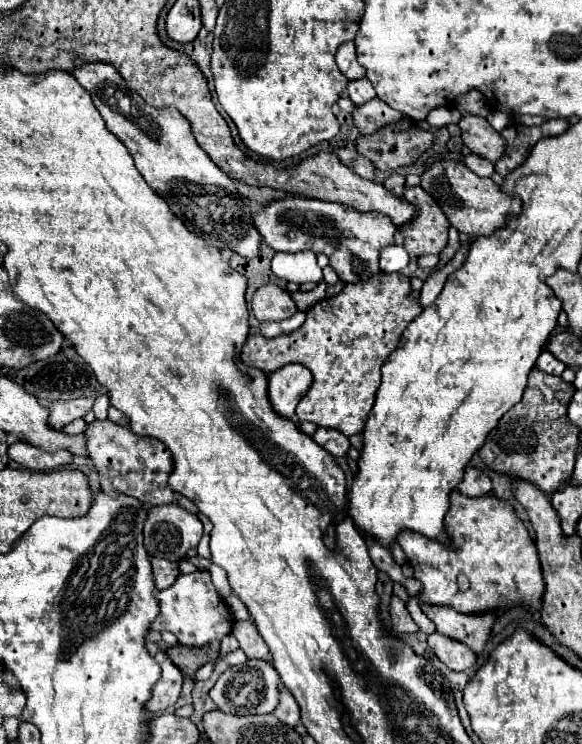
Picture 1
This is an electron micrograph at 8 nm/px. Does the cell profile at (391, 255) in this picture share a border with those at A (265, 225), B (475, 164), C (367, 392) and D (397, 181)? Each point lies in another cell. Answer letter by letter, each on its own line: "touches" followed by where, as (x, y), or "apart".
A: touches (379, 254)
B: apart
C: touches (391, 271)
D: apart

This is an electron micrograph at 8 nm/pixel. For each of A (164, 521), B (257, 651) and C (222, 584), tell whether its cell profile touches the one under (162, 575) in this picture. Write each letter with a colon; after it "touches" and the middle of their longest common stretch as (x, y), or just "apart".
A: touches (163, 558)
B: apart
C: apart

